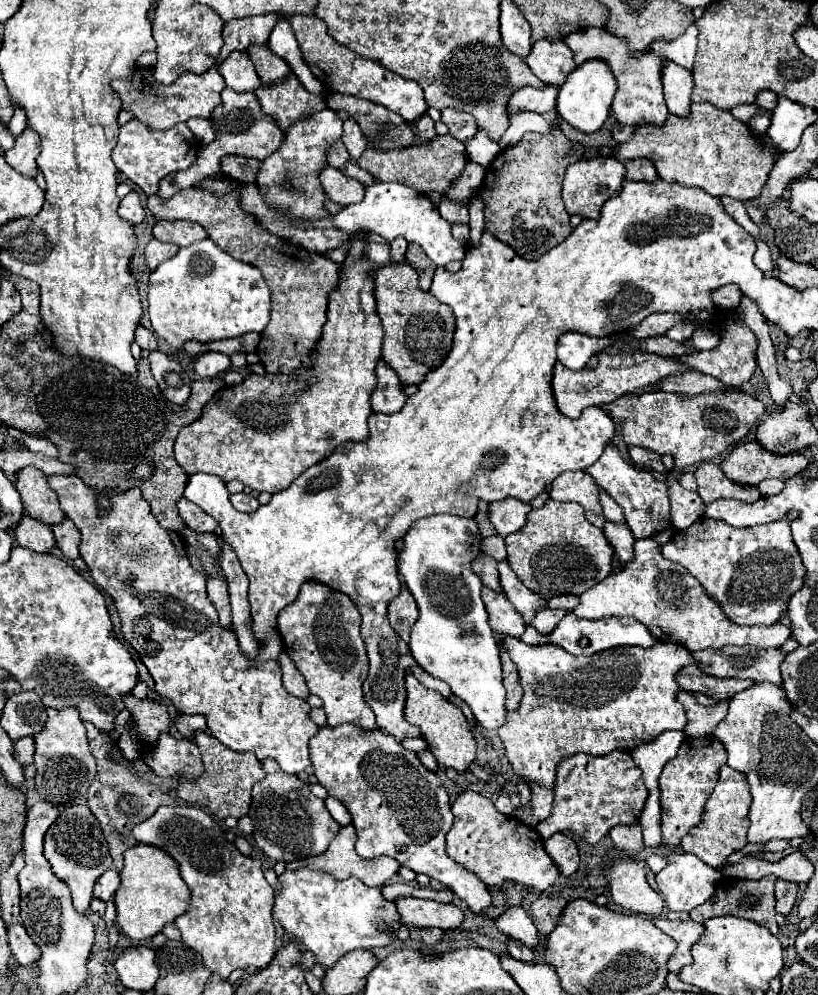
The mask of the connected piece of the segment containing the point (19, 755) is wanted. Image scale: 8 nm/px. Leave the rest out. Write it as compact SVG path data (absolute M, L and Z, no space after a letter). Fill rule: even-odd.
M25 736L21 738L19 742L15 742L15 760L21 764L21 766L27 766L33 762L33 754L35 754L35 742L33 742L33 736Z

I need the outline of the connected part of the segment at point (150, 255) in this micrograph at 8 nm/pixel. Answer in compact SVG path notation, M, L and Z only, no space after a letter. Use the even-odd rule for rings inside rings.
M153 238L153 240L145 246L147 266L149 266L151 270L155 270L161 262L173 258L177 252L179 252L179 246L175 246L175 244L165 244L165 242L159 242L159 240Z

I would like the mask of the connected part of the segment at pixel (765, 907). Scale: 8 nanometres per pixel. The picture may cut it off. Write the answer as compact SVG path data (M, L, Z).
M725 876L725 878L717 884L717 890L715 890L713 898L709 898L707 902L703 902L703 904L697 906L695 910L691 910L689 916L691 916L691 920L703 924L703 922L709 920L709 918L731 914L731 916L739 916L739 918L753 920L753 922L765 926L771 934L777 934L773 884L775 884L775 876L765 876L765 878L761 878L761 880L739 880L739 878L729 878L729 876Z

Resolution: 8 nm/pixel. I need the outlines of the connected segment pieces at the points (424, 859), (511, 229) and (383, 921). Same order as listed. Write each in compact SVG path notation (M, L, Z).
M335 726L335 728L321 728L317 736L309 742L309 756L315 768L315 776L321 786L327 788L329 796L337 798L347 806L353 816L353 826L357 830L357 854L361 858L377 858L377 856L391 856L401 866L417 874L427 874L429 878L447 886L453 894L457 894L475 914L481 914L485 908L491 906L491 894L487 886L465 870L461 864L453 862L445 850L445 834L453 824L453 814L449 806L449 796L437 778L437 774L429 772L417 754L405 750L401 742L393 736L385 736L379 730L363 732L357 726Z
M557 128L553 134L543 136L535 132L527 132L517 146L509 146L497 154L493 164L487 168L485 182L477 196L485 200L485 228L493 232L499 240L509 244L519 256L525 260L537 260L551 248L555 248L559 242L563 242L571 234L569 214L565 210L565 204L561 200L561 182L565 168L569 164L575 164L583 158L583 146L573 142Z
M311 868L293 872L285 870L279 880L283 888L275 894L273 916L305 950L311 950L317 962L325 968L331 968L351 950L383 948L397 938L397 930L401 926L399 912L395 902L381 896L379 888L367 888L357 878L333 880L329 874L315 872Z

